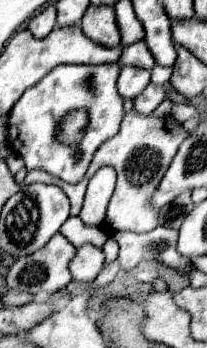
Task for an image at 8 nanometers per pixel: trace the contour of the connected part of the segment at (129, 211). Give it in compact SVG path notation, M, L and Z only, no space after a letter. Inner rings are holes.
M131 111L125 115L119 133L97 149L97 153L89 165L89 171L85 173L85 177L79 183L67 185L65 181L59 181L59 177L51 177L47 171L29 171L25 177L25 183L49 183L49 185L61 187L65 191L65 195L71 199L71 215L79 215L89 179L95 175L97 169L111 165L117 171L117 187L115 187L115 193L109 203L107 225L111 229L145 233L159 225L159 221L157 221L159 211L151 207L149 199L151 199L151 193L155 193L159 181L163 179L171 159L175 157L175 153L185 137L187 137L187 131L183 131L173 117L139 115L139 113Z

